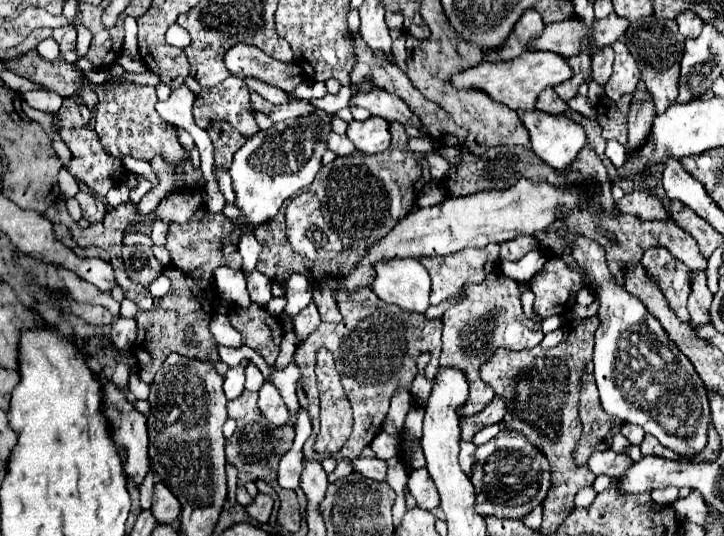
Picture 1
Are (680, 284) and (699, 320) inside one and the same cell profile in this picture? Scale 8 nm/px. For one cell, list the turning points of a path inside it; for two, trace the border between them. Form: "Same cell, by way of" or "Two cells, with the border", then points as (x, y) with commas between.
Two cells, with the border (689, 322), (687, 300), (689, 299), (691, 293), (692, 273)

